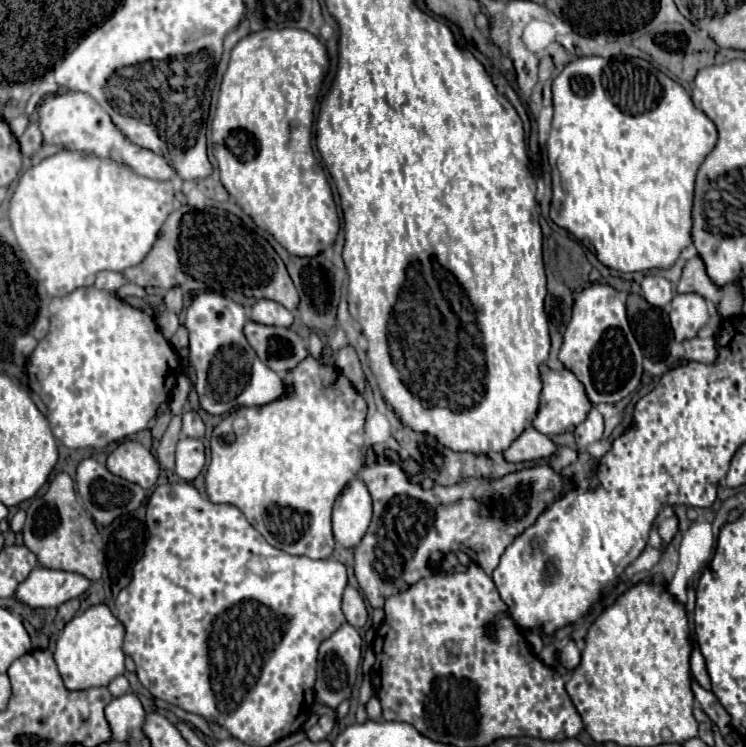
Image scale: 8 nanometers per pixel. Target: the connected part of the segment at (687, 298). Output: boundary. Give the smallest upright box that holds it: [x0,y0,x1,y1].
[670,294,710,342]

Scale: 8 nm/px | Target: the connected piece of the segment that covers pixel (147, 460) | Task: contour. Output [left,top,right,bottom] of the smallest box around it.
[106,440,160,490]

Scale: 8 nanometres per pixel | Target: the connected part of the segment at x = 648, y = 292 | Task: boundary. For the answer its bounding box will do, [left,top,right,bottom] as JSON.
[642,276,672,306]

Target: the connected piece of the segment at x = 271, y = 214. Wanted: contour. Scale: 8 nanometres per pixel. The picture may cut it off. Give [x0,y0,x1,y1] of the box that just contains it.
[212,28,340,256]

